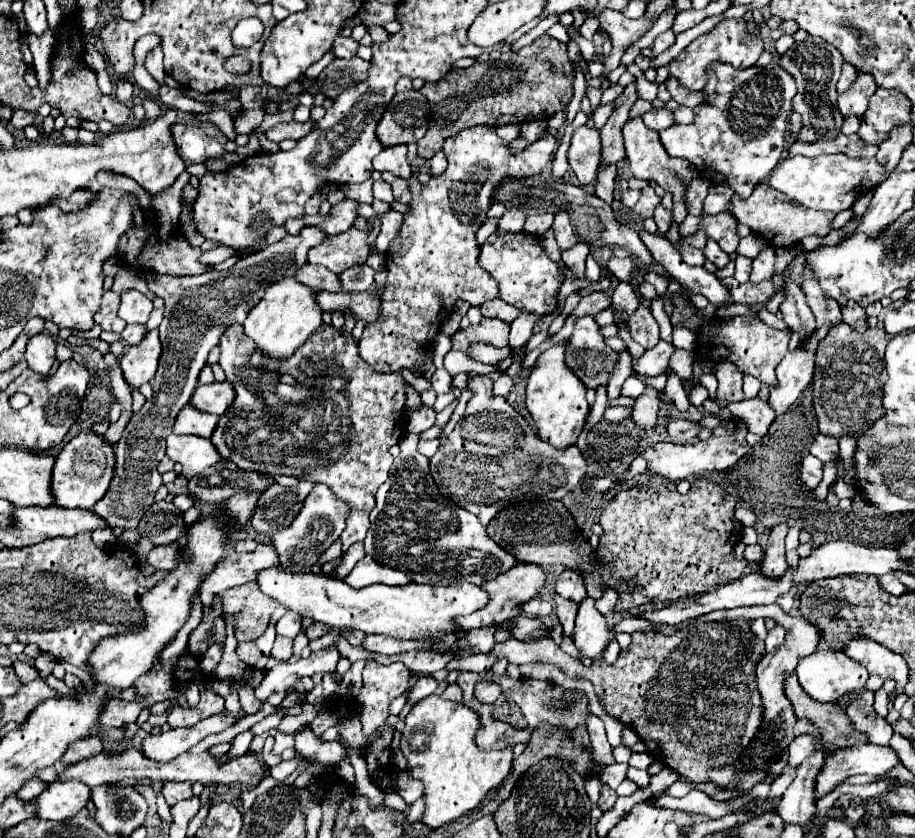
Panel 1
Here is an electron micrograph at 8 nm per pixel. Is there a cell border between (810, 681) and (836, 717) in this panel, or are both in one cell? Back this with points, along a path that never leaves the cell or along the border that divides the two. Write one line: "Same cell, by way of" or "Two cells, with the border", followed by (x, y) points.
Two cells, with the border (795, 673), (798, 676), (800, 686), (809, 694), (809, 697), (818, 702), (838, 703)

